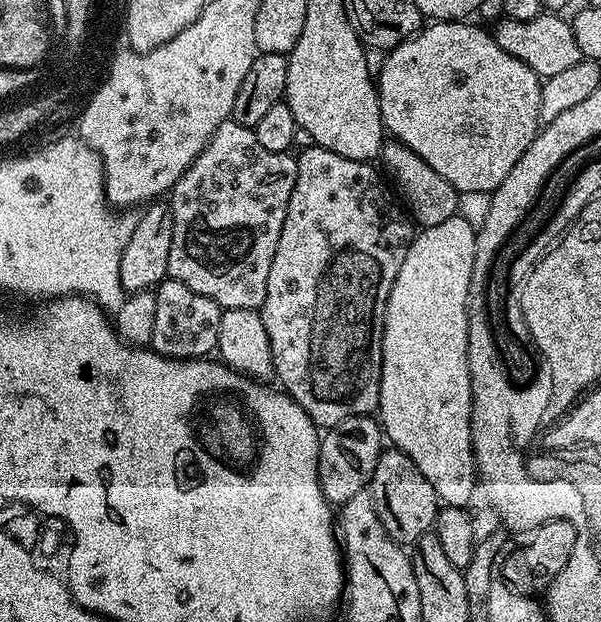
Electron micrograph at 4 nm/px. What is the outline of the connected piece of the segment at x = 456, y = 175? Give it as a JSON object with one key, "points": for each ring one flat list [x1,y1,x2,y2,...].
{"points":[[434,21,423,26,418,34,405,39,400,45,390,48,385,52,382,68,376,73,376,86,379,99,379,113,382,114,382,124,395,140,407,146,413,153,418,154,440,176,444,177,448,184,452,185,459,193,464,191,488,191,493,193,496,188,512,173,512,165,524,157,524,149,532,145,540,130,540,89,542,79,524,61,512,57,512,53,504,53,500,45,494,43,493,34,489,30,481,31,473,27,470,21]]}

